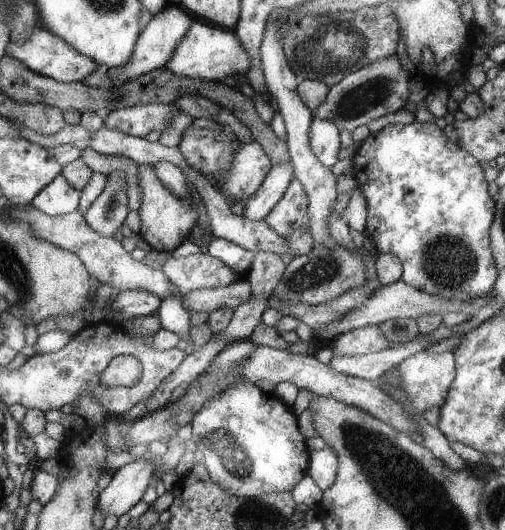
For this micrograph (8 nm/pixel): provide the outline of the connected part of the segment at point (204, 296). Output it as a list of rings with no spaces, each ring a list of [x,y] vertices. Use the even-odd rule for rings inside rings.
[[[241,277],[238,283],[231,286],[191,290],[182,297],[182,305],[187,312],[212,313],[221,307],[235,309],[251,298],[251,284],[245,277]]]

